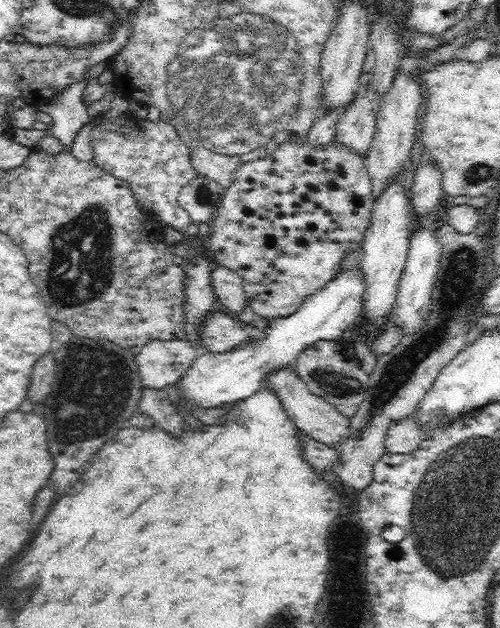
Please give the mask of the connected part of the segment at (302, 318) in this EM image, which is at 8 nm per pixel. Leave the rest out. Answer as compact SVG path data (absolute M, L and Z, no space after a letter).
M358 268L338 272L322 289L304 299L292 315L270 319L269 326L262 333L263 338L250 339L248 343L224 353L200 351L182 377L180 395L191 405L206 409L232 405L254 395L270 373L294 364L300 352L308 346L319 340L337 339L356 323L358 316L362 319L364 292L364 278Z

